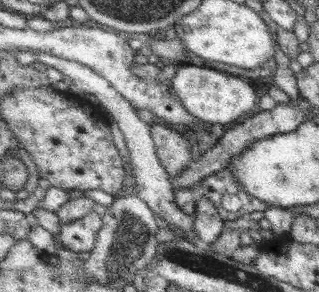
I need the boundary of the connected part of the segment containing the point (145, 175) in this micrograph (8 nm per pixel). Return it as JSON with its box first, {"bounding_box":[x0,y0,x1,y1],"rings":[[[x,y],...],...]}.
{"bounding_box":[32,50,207,248],"rings":[[[40,50],[32,51],[36,54],[36,60],[46,64],[48,67],[58,69],[66,77],[69,76],[72,82],[76,84],[81,90],[82,94],[95,95],[100,101],[100,105],[109,110],[112,117],[115,118],[119,124],[122,132],[125,134],[127,146],[130,151],[130,158],[132,164],[136,170],[136,176],[142,194],[143,200],[146,200],[151,208],[164,218],[173,229],[176,229],[181,235],[181,238],[185,238],[199,247],[207,248],[207,244],[199,237],[199,233],[196,229],[197,220],[194,216],[187,214],[178,203],[178,198],[175,187],[174,179],[169,174],[168,168],[163,164],[161,157],[158,153],[158,146],[152,133],[152,127],[145,120],[141,120],[141,116],[137,113],[138,110],[134,105],[127,100],[126,97],[111,84],[110,80],[107,80],[105,76],[99,74],[96,70],[93,70],[86,64],[68,59],[61,58],[61,56],[55,56],[50,52]]]}

